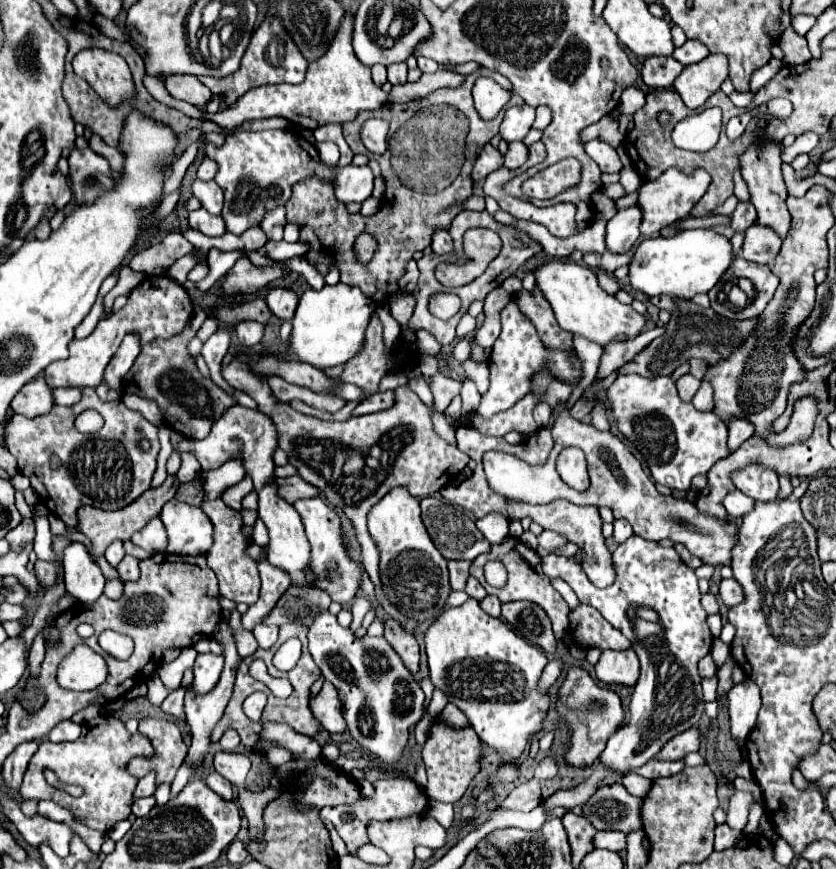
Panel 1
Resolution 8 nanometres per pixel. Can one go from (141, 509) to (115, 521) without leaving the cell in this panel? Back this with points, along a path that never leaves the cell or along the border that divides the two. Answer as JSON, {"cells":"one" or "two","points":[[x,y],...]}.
{"cells":"one","points":[[127,514]]}

